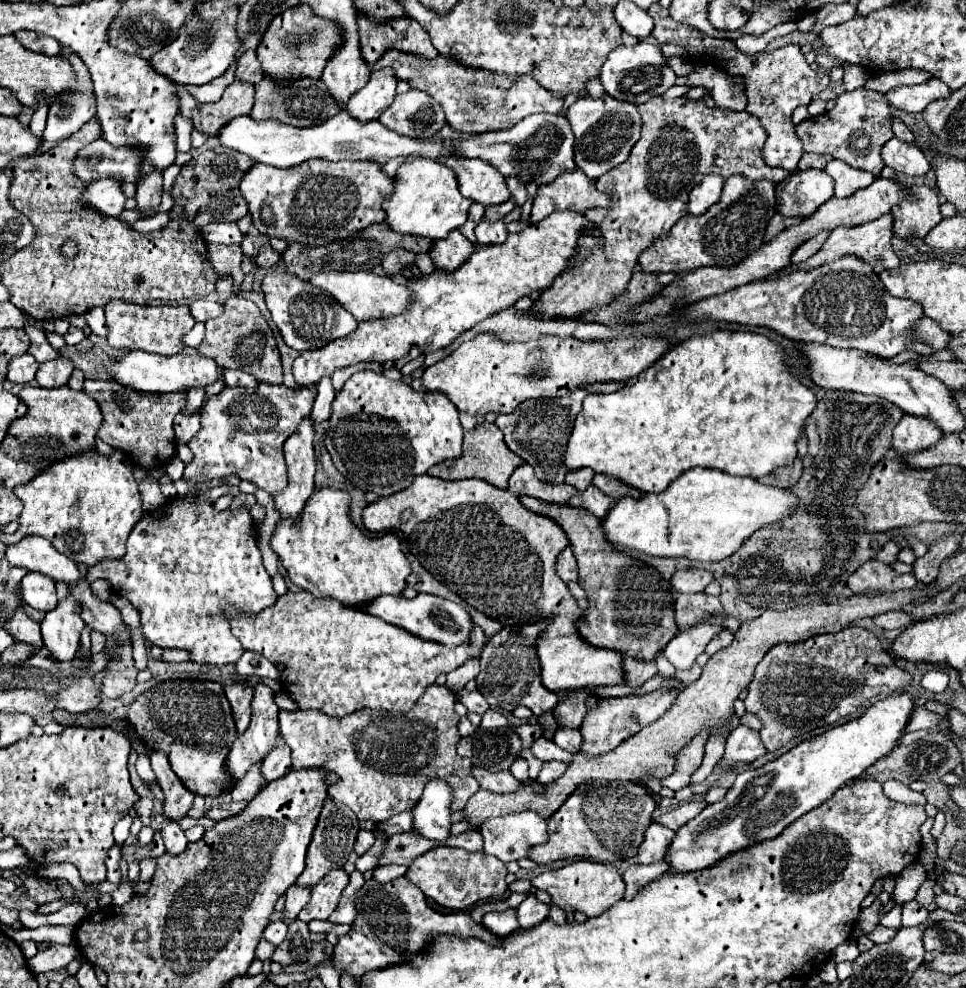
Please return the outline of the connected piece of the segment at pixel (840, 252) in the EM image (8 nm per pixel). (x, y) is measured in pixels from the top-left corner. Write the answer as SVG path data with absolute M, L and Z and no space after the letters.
M887 213L883 217L879 217L877 221L871 221L871 223L863 223L859 227L839 227L839 229L833 229L829 233L829 237L825 239L823 247L819 249L819 253L815 253L815 257L809 257L807 261L799 263L799 265L787 265L785 269L779 269L775 273L769 275L769 279L777 279L781 275L787 275L787 273L793 273L793 271L809 271L809 269L815 269L819 265L825 265L825 263L831 263L831 261L837 261L839 257L845 257L845 255L853 255L853 257L859 257L863 261L867 261L867 265L871 265L875 269L875 273L881 273L885 269L893 269L899 265L899 259L897 255L893 253L891 249L891 237L893 237L893 231L891 231L891 221L893 217Z

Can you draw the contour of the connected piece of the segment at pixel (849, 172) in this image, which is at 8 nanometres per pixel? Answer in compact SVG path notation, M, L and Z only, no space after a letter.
M839 159L829 161L827 167L825 167L825 171L835 181L835 197L851 197L855 191L865 189L865 187L869 187L875 181L875 177L871 173L853 169L853 167L845 165Z

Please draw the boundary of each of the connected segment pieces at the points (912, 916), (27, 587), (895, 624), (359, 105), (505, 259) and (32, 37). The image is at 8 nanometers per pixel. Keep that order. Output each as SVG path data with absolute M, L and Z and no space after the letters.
M909 901L907 905L903 905L903 927L911 927L911 925L919 925L927 919L929 911L925 907L921 907L917 901Z
M29 571L21 579L21 597L25 603L37 611L51 611L57 605L57 595L55 595L55 581L43 573Z
M889 611L889 613L875 617L875 623L883 629L901 629L901 627L907 627L915 621L917 619L911 613L905 613L905 611Z
M381 69L373 71L369 83L357 91L351 101L347 103L347 111L357 121L375 121L381 117L381 113L391 105L395 97L397 77L393 69Z
M563 211L525 227L521 233L509 235L501 245L475 245L475 253L457 271L433 271L431 275L421 275L417 281L409 281L407 287L417 295L417 299L405 313L385 321L363 321L353 335L331 341L319 351L303 351L293 361L293 377L297 385L317 385L321 377L331 377L335 369L363 361L397 361L407 357L411 347L419 347L421 353L449 347L461 333L473 329L479 321L513 307L515 301L525 295L545 291L557 275L569 269L571 259L577 255L579 239L587 233L595 237L601 235L585 215Z
M19 31L15 33L15 39L29 51L35 51L35 53L45 53L45 55L59 55L61 51L61 45L49 37L49 35L43 35L43 33L31 33L31 31Z

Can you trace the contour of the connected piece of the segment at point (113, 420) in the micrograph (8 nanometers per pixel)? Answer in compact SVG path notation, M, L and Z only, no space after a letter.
M85 381L83 391L91 395L101 411L103 411L103 423L99 427L97 437L111 445L113 449L119 449L127 455L127 459L141 469L155 471L163 469L167 461L175 455L175 433L173 433L173 419L185 405L185 391L181 393L169 393L161 395L161 401L153 401L151 397L141 397L129 387L119 385L117 381Z

